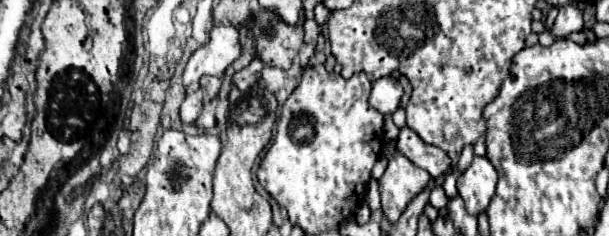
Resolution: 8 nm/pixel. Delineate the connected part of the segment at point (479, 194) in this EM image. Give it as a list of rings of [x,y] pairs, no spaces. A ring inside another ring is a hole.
[[[474,157],[472,165],[458,177],[458,193],[462,195],[470,215],[478,217],[486,211],[496,191],[496,169],[486,157]]]

